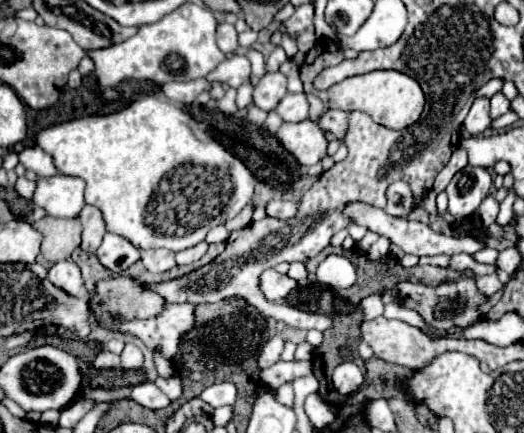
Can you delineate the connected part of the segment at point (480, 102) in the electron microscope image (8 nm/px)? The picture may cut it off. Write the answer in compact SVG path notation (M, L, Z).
M477 97L471 105L471 111L465 117L465 129L477 137L479 133L483 133L489 125L491 125L491 117L489 117L489 99L487 97Z

